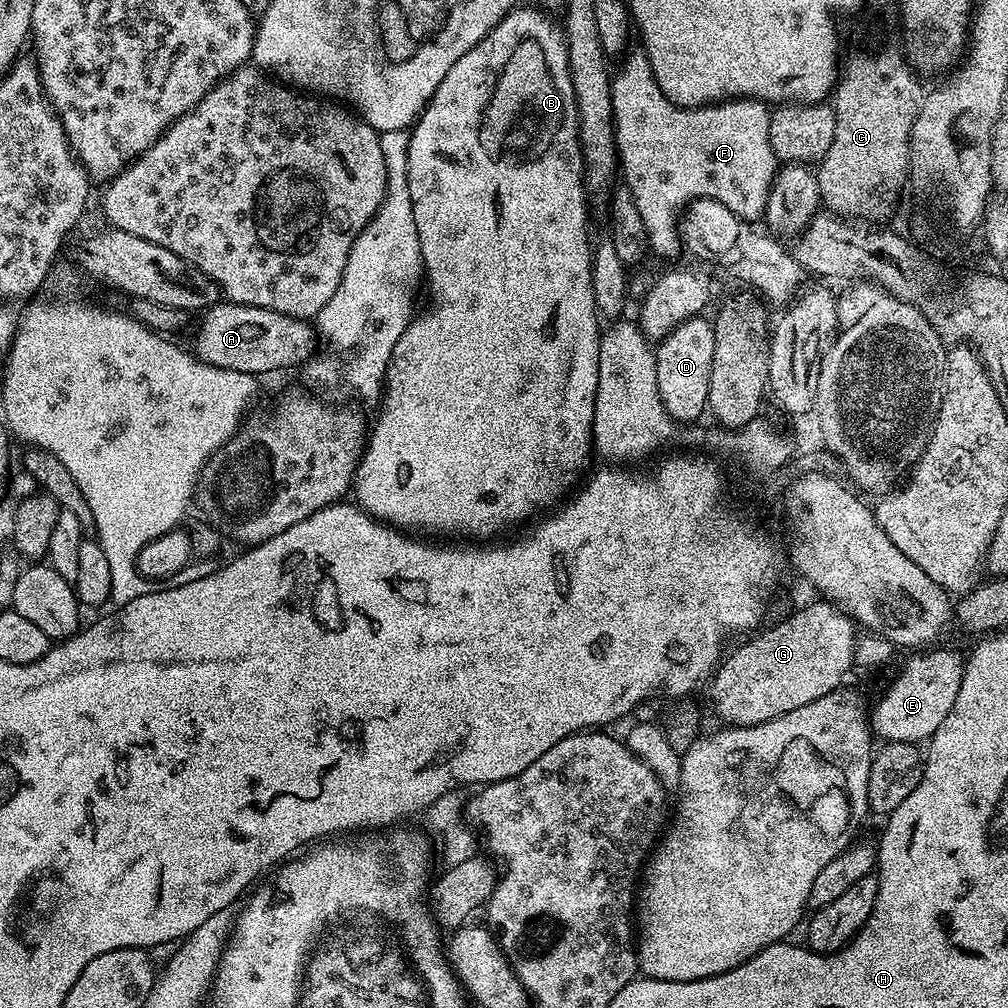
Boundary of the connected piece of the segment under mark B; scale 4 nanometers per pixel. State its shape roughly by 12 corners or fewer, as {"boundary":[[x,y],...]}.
{"boundary":[[561,25],[408,138],[432,308],[355,503],[492,538],[581,483],[602,321]]}

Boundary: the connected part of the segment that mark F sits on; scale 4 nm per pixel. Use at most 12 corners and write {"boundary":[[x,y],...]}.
{"boundary":[[643,50],[611,77],[618,168],[649,249],[716,199],[763,217],[769,105],[683,108]]}

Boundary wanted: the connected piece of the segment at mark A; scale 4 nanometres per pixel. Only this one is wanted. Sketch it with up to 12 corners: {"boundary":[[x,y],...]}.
{"boundary":[[217,302],[194,354],[260,378],[318,348],[309,321]]}

